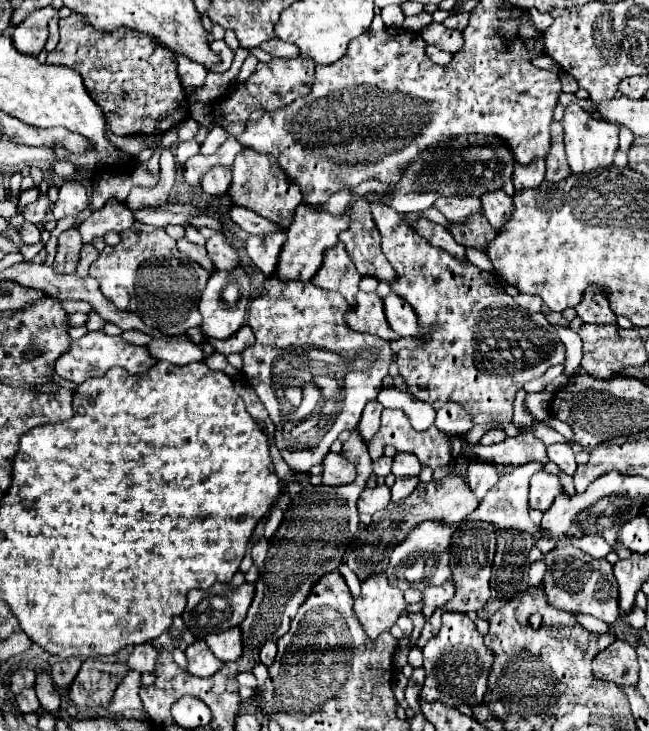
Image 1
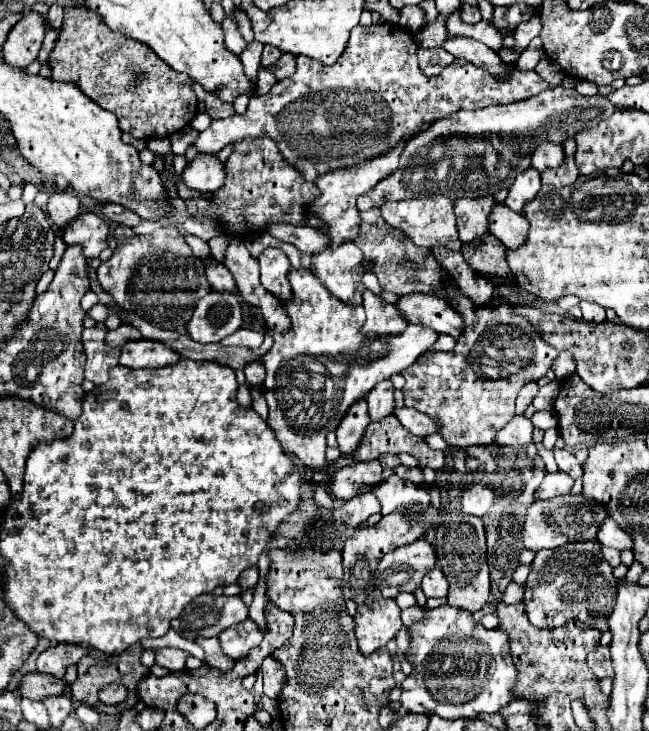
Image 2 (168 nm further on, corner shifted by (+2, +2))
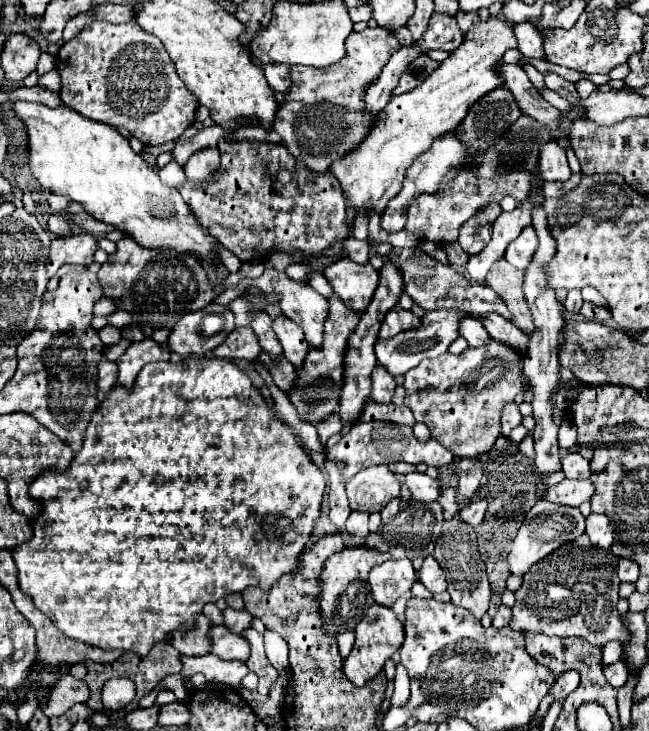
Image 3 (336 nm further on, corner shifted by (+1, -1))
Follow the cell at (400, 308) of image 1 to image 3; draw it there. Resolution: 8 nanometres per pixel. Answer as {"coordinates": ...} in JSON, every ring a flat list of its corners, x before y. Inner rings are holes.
{"coordinates":[[462,317,458,331,460,331,460,337,468,341,470,347,486,345,486,341,490,341,490,335,486,333,484,325,476,317]]}

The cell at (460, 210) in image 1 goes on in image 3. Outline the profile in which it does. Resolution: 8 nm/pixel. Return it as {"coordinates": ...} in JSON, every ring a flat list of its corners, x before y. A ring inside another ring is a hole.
{"coordinates":[[498,203,496,205,488,205,482,211,478,211,474,217,470,217,466,221,466,225,460,227,458,243,462,245,462,249,468,255,480,253,488,245,490,235,492,235,492,223,498,217,498,213,502,213]]}

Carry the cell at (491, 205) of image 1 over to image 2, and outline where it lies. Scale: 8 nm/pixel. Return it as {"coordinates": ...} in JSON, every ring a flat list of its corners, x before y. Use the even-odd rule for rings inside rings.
{"coordinates":[[495,204,491,212,491,234,501,240,505,248,515,248,525,242,529,232,529,222,523,214,515,214,505,204]]}

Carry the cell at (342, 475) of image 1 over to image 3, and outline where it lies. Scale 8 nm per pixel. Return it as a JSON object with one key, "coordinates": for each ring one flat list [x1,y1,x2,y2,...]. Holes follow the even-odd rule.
{"coordinates":[[374,465,354,475,348,481,346,491,352,509,376,513,390,499,400,497,400,483,394,479,388,465]]}

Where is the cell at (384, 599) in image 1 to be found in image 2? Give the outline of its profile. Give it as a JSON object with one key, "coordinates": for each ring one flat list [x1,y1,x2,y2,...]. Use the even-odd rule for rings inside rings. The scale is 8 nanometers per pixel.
{"coordinates":[[379,590,367,596,355,616,355,636,361,654,369,656,381,648,401,630,401,610,393,598,381,598]]}

